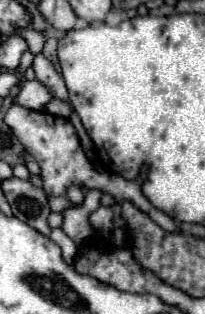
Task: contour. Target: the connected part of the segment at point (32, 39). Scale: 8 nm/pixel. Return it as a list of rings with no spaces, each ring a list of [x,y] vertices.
[[[48,27],[46,31],[34,31],[34,29],[26,29],[26,31],[18,31],[18,35],[26,39],[30,53],[38,55],[38,49],[42,49],[42,47],[44,47],[44,43],[46,43],[46,39],[48,39],[48,31],[50,31],[50,27]]]

